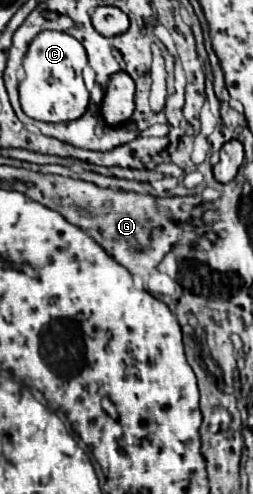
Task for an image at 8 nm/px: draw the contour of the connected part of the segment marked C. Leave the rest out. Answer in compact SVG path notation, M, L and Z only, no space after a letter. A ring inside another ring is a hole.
M45 30L31 42L25 58L23 68L25 72L35 72L37 76L25 76L25 80L19 84L19 98L25 114L29 114L35 120L43 122L69 122L83 116L89 104L89 90L83 82L83 68L87 66L87 54L79 40L65 32L57 30ZM31 80L39 84L31 84Z

